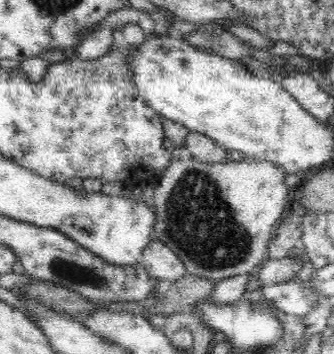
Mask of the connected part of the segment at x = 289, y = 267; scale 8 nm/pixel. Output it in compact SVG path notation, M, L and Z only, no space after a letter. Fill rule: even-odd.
M289 257L283 260L266 259L257 272L257 282L259 286L271 285L275 283L285 283L293 274L305 275L310 270L310 266L299 260L291 260Z

